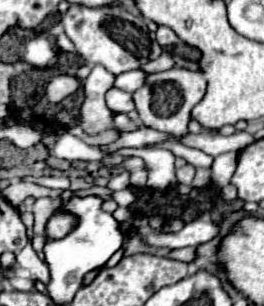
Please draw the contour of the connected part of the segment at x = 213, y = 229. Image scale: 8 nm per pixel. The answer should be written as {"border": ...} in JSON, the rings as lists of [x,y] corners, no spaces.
{"border":[[[140,216],[136,218],[134,226],[138,226],[138,234],[146,240],[146,244],[164,246],[170,250],[186,248],[186,246],[200,246],[220,234],[220,226],[216,222],[208,222],[208,220],[192,220],[180,232],[174,232],[174,234],[164,234],[164,232],[152,230],[148,226],[148,220],[146,218],[140,220]]]}

